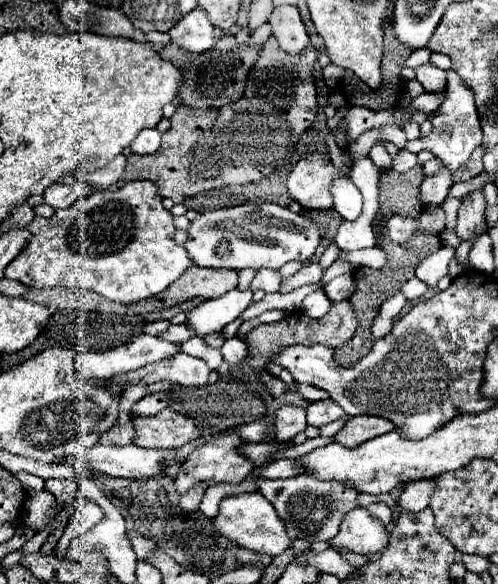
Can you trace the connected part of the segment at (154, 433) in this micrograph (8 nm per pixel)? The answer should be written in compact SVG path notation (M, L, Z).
M163 409L153 417L137 417L133 423L135 423L135 445L145 449L165 449L165 447L175 449L199 437L193 419L173 409Z

